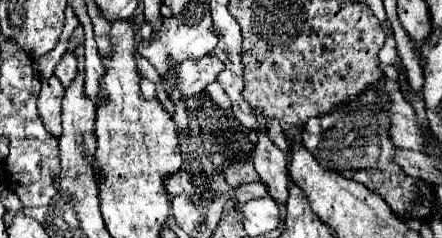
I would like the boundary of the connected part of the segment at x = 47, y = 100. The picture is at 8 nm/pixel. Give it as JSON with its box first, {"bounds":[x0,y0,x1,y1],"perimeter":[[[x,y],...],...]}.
{"bounds":[38,76,64,138],"perimeter":[[[56,76],[42,80],[42,92],[38,96],[38,110],[40,110],[44,124],[48,126],[48,132],[54,134],[56,138],[60,136],[60,130],[62,130],[62,126],[60,126],[60,122],[62,122],[62,108],[60,108],[62,96],[64,96],[64,86]]]}

